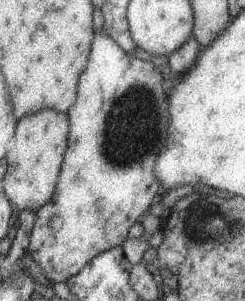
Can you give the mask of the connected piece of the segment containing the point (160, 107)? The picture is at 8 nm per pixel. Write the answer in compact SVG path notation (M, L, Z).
M104 29L95 30L89 61L78 81L76 102L66 111L70 130L64 162L53 197L36 211L28 255L40 265L51 283L66 282L96 255L122 246L131 226L150 211L153 197L162 190L154 169L159 151L167 141L169 111L163 75L158 64L131 57Z

